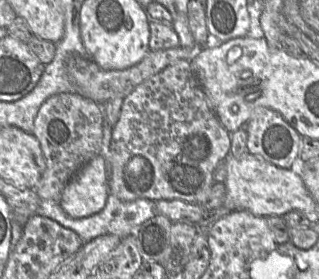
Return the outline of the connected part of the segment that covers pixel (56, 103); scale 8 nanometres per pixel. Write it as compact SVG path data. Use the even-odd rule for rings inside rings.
M77 92L52 95L41 105L33 129L45 158L45 170L35 188L41 199L59 203L65 186L75 173L100 154L103 117L99 106Z

